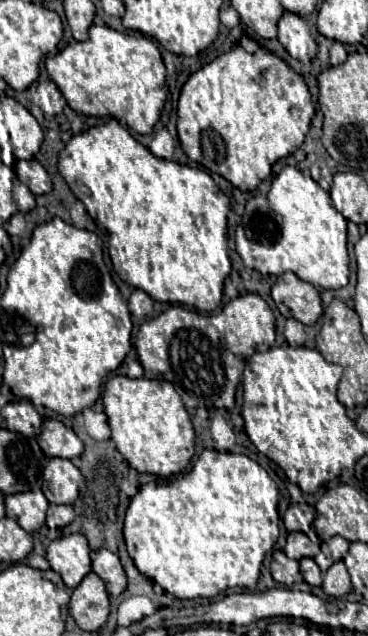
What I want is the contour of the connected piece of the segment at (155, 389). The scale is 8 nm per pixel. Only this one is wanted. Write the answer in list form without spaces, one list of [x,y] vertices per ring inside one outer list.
[[[111,376],[103,390],[105,414],[111,426],[111,440],[131,468],[145,474],[169,478],[183,470],[193,458],[193,426],[181,396],[169,382]]]

